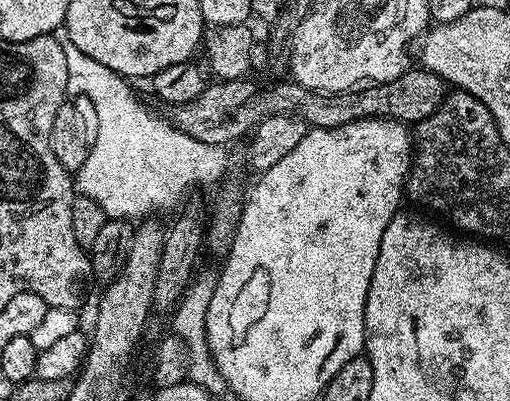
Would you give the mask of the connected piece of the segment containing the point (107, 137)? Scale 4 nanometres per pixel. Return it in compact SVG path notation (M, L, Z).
M78 52L77 54L69 55L68 60L68 86L66 87L66 92L69 97L72 98L82 98L78 96L84 96L89 102L89 107L94 113L94 118L97 119L102 116L102 136L96 134L94 139L94 145L92 150L88 154L88 162L84 162L84 166L78 173L76 173L76 188L81 195L92 198L92 202L96 202L103 210L106 217L112 220L120 220L123 218L135 218L134 216L142 216L138 218L150 218L155 214L154 212L170 212L182 199L186 196L186 191L189 188L194 188L197 184L214 184L222 175L226 172L226 152L227 149L220 144L209 144L208 142L196 142L196 138L188 138L188 134L184 134L175 128L169 120L163 118L161 115L158 116L154 112L149 112L140 101L134 97L134 92L128 86L129 81L119 75L117 72L109 70L103 63L96 62L94 58L89 58L83 52Z

